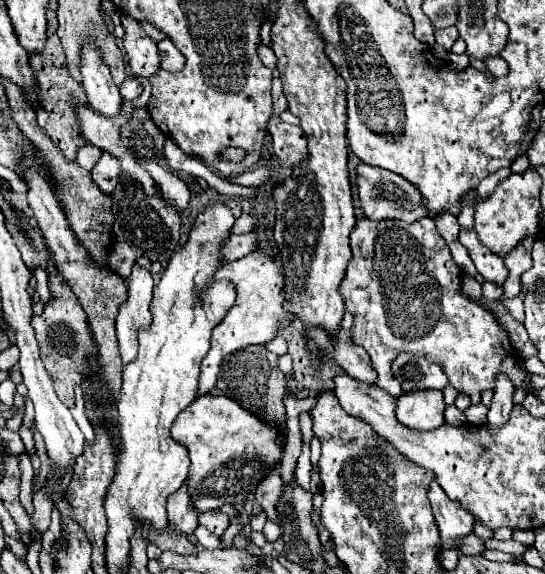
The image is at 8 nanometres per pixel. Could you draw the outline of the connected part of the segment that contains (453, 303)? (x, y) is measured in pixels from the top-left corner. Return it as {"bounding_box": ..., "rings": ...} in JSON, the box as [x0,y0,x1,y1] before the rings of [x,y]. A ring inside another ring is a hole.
{"bounding_box":[339,217,527,405],"rings":[[[361,217],[351,233],[351,249],[353,259],[349,261],[339,291],[343,295],[345,309],[351,311],[355,317],[351,327],[353,343],[361,345],[369,353],[373,369],[379,375],[377,387],[383,387],[394,398],[402,394],[401,385],[391,372],[391,364],[397,353],[413,353],[425,357],[431,363],[439,363],[439,367],[449,377],[449,383],[459,393],[467,393],[473,405],[481,401],[481,393],[485,389],[493,389],[493,379],[497,371],[505,371],[509,379],[513,379],[515,387],[525,381],[527,371],[519,367],[507,331],[497,323],[493,313],[485,311],[479,303],[473,303],[461,293],[461,269],[453,261],[449,247],[437,233],[435,221],[431,217],[423,217],[415,223],[371,223],[369,219]]]}

